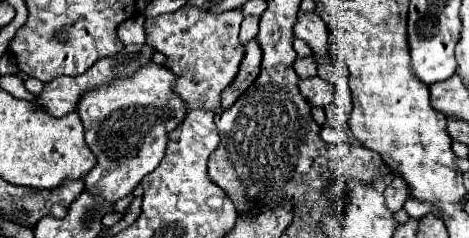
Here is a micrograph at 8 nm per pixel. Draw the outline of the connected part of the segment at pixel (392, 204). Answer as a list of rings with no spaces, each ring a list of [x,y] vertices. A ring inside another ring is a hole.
[[[394,177],[392,183],[384,189],[386,207],[390,211],[400,211],[404,207],[404,201],[408,199],[408,185],[404,185],[402,177]]]

